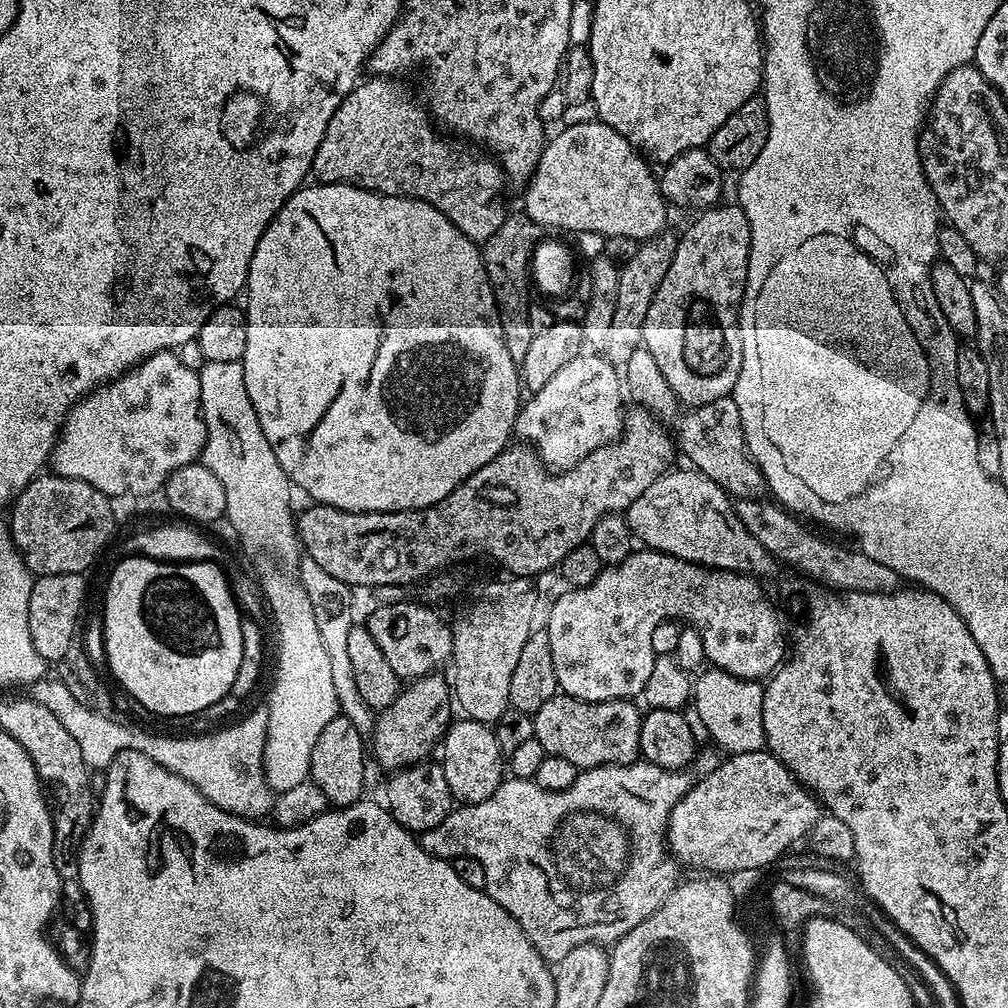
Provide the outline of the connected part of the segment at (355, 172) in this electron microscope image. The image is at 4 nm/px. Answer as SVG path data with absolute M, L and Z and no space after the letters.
M361 79L334 110L326 126L326 134L322 134L322 142L314 154L312 172L315 179L321 184L349 184L380 192L383 196L409 196L412 200L424 200L437 208L466 238L477 242L488 240L490 234L502 226L506 215L504 200L500 197L506 189L504 169L483 151L456 149L450 141L443 140L436 133L437 125L429 109L415 104L406 93L399 92L391 79L371 79Z

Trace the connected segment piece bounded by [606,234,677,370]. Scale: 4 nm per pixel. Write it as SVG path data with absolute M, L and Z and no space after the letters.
M668 235L652 236L649 240L643 241L637 247L640 249L620 268L618 299L614 301L614 322L610 326L606 345L606 358L617 370L627 368L634 350L643 345L644 323L650 310L650 302L654 302L654 294L662 286L662 278L666 278L666 270L670 270L676 253L677 237Z

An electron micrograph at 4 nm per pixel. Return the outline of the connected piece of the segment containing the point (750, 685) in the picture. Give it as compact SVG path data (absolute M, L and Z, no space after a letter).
M719 670L708 673L695 681L694 705L711 736L711 743L725 748L725 753L758 752L765 747L764 727L762 726L762 698L764 689L755 680L739 680Z

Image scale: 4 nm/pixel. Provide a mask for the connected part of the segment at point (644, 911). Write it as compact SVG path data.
M647 762L629 765L608 764L604 768L590 768L581 771L576 777L574 786L570 786L565 792L547 792L539 788L535 780L505 778L500 781L498 790L494 790L494 794L490 794L490 798L486 798L486 802L460 804L453 807L449 816L442 818L442 822L438 826L419 833L418 839L427 852L440 856L443 860L451 862L458 856L469 856L482 862L482 870L486 870L484 891L490 898L494 898L494 902L498 902L502 906L502 910L506 910L514 917L518 926L522 926L522 930L526 930L526 938L530 938L530 942L534 942L534 950L538 950L542 959L553 966L560 959L566 958L575 947L593 942L601 946L608 946L620 940L627 932L634 930L634 926L638 926L638 922L646 922L646 918L650 918L650 914L654 914L654 910L658 910L658 906L662 906L665 898L676 889L678 864L666 847L666 833L668 819L674 806L689 790L688 774L684 770L667 772L664 768Z

